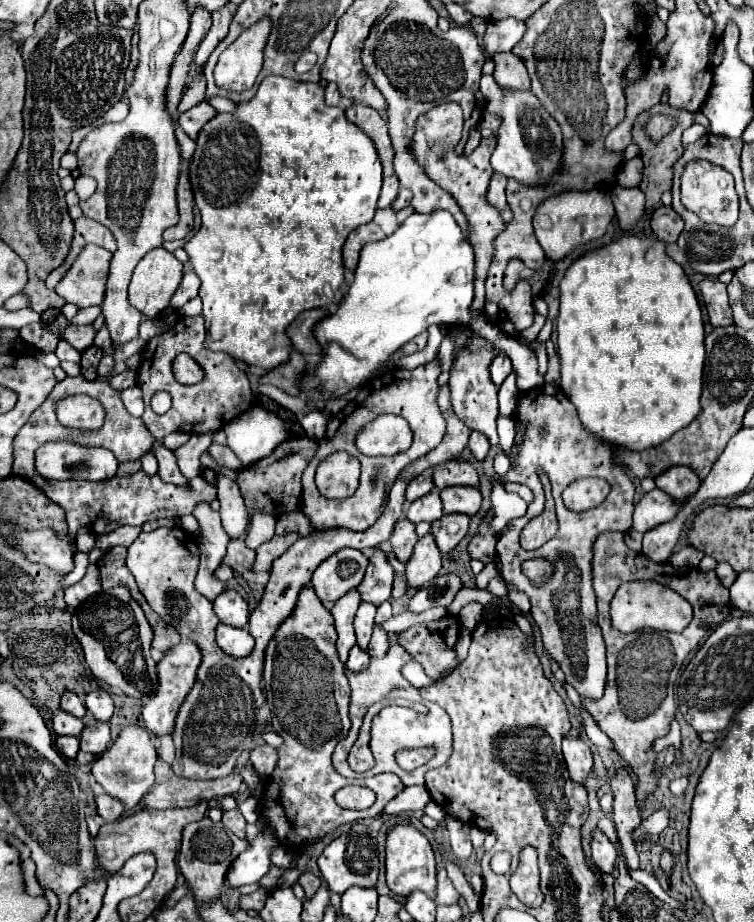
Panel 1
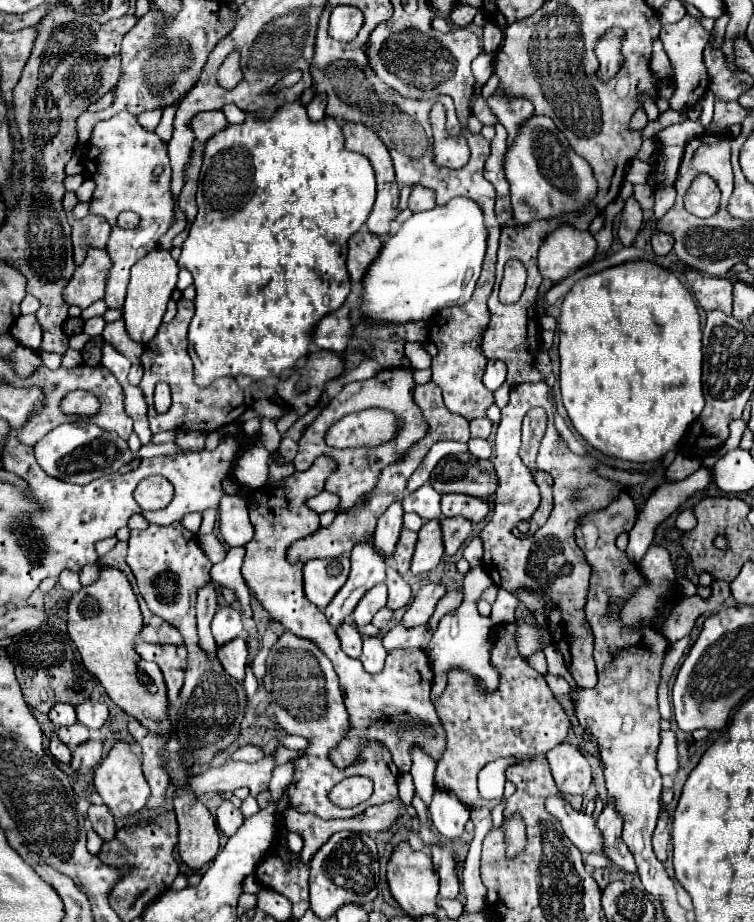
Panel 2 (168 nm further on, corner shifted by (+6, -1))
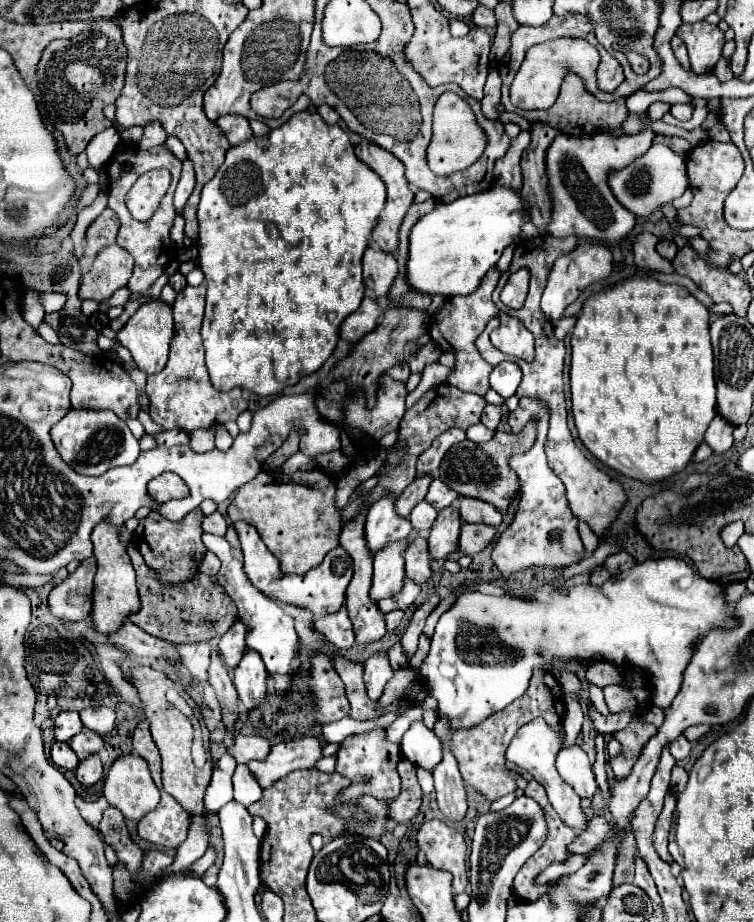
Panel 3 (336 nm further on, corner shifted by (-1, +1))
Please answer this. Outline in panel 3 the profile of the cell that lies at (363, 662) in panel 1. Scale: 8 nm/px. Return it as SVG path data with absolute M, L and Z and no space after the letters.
M342 609L336 615L324 615L314 621L314 631L320 633L324 643L334 645L336 649L348 649L354 645L354 631L348 619L348 613Z

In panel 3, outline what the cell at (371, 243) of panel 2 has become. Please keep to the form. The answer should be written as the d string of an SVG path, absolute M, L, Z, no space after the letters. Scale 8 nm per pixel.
M368 247L368 251L364 253L364 259L362 259L362 265L364 265L366 287L372 289L376 293L376 297L386 297L398 275L396 259L390 253Z

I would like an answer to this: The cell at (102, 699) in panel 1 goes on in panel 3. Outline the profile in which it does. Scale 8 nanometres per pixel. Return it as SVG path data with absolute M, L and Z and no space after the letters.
M90 707L90 709L80 711L80 717L82 717L82 723L86 729L96 731L98 735L106 735L114 729L116 713L108 707Z

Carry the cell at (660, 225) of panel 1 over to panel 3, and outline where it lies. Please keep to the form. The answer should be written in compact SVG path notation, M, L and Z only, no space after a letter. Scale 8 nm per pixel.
M664 239L664 241L660 241L660 243L656 245L656 251L658 251L658 255L660 255L660 257L664 257L664 259L672 261L672 259L676 257L676 253L678 253L678 247L676 247L676 243L674 243L674 241Z

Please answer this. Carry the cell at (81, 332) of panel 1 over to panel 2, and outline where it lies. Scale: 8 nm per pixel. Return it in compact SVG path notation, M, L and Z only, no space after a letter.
M93 317L93 319L85 321L85 325L83 325L83 333L89 335L89 337L97 337L97 335L101 335L103 327L105 327L105 321L103 321L101 317Z

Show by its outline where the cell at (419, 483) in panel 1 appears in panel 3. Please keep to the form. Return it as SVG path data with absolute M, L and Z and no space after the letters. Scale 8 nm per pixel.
M452 427L450 431L438 435L438 439L434 439L434 443L418 457L418 473L424 475L424 473L434 473L442 461L442 457L446 455L446 451L458 443L458 441L464 441L466 435L462 429L456 429Z

